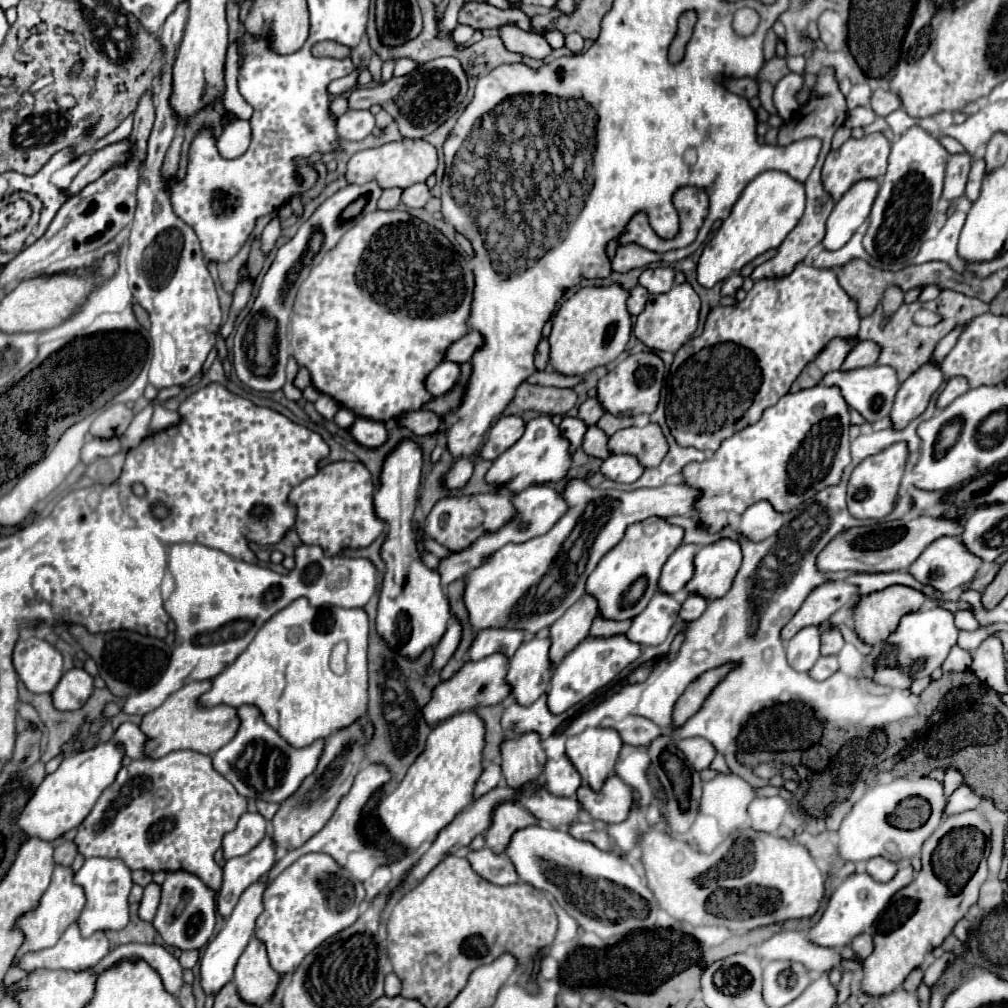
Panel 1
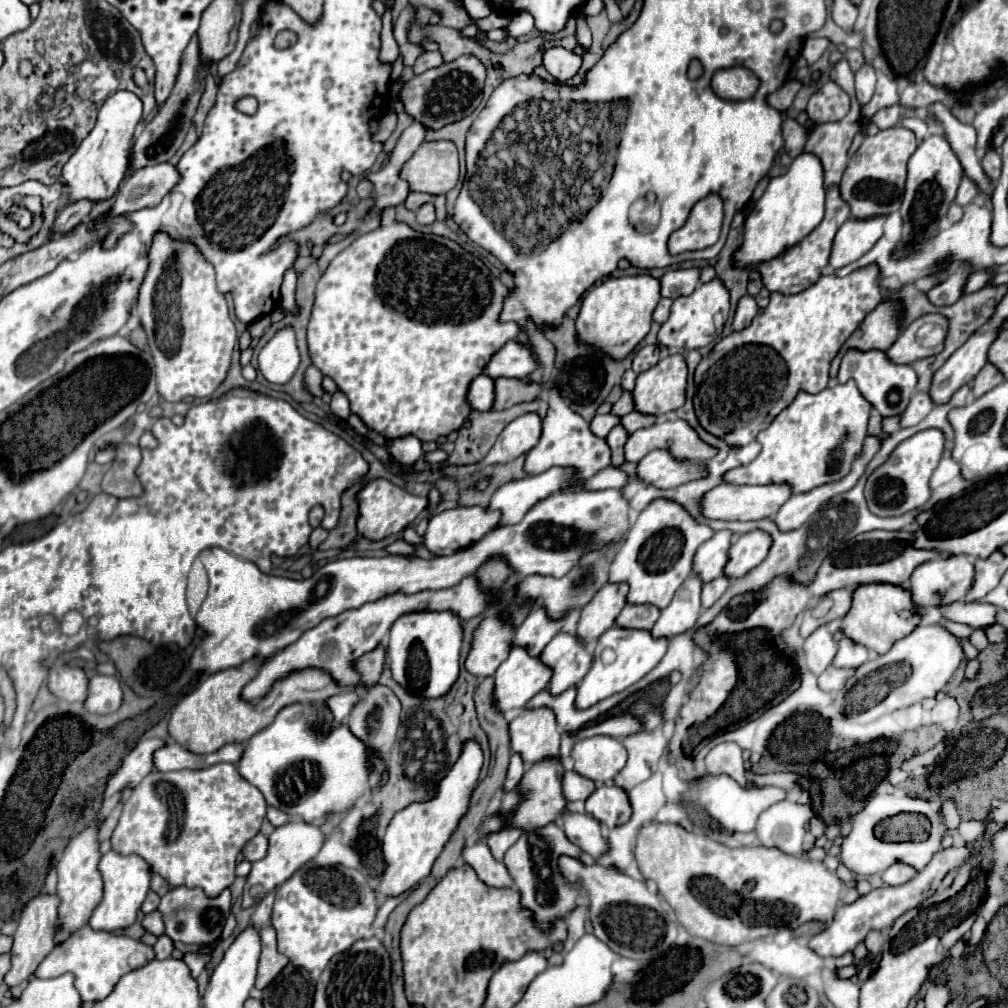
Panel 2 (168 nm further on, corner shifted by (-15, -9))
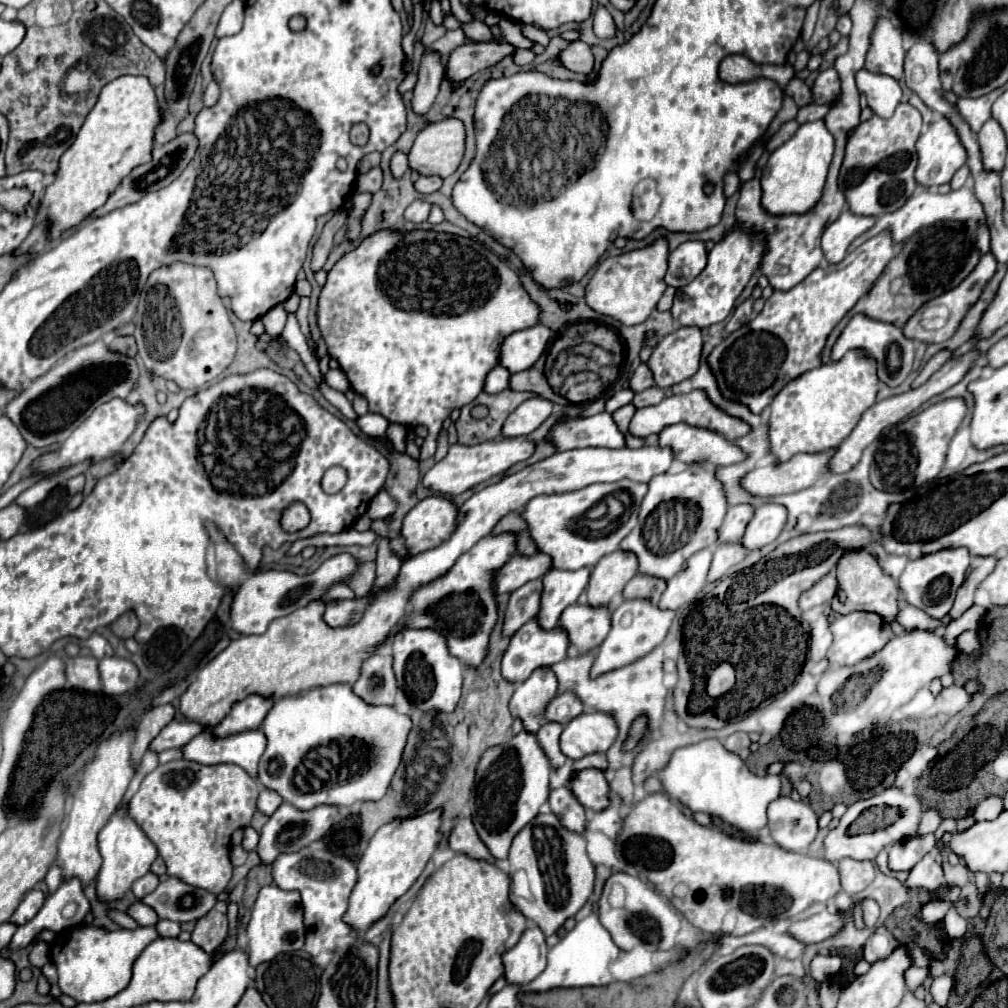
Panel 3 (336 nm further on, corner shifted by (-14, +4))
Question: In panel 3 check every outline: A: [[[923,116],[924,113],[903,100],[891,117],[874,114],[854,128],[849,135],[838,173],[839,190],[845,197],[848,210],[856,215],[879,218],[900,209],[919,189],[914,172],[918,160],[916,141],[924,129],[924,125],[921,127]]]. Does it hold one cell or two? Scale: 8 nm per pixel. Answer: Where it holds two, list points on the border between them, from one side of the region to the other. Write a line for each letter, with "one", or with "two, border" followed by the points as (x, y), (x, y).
A: one

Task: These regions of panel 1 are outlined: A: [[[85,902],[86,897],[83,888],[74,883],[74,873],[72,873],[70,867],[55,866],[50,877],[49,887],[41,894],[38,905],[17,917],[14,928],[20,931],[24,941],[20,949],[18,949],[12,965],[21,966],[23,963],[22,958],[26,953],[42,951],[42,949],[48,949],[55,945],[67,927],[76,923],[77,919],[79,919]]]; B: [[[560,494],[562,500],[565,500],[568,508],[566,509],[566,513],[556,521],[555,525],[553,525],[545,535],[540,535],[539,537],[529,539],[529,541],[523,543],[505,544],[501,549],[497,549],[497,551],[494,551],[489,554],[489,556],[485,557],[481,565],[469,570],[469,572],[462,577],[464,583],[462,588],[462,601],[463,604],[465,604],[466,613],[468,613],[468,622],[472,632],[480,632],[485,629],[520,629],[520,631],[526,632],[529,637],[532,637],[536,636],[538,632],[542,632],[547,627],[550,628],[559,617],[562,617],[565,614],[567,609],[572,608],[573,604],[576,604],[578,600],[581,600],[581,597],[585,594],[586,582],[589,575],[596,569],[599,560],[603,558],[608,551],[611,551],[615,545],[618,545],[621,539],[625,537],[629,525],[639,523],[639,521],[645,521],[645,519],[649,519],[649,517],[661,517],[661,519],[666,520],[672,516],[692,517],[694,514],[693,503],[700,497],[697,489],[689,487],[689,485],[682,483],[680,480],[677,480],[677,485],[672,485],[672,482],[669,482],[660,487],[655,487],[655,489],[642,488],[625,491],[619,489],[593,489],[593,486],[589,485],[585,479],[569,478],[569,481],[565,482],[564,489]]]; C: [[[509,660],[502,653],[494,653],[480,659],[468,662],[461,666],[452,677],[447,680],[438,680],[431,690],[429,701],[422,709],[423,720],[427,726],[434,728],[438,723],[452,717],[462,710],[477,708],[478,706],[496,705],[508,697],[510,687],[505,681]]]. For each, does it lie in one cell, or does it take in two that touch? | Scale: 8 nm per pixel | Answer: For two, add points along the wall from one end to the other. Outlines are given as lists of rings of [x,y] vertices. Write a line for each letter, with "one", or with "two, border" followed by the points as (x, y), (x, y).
A: one
B: one
C: one

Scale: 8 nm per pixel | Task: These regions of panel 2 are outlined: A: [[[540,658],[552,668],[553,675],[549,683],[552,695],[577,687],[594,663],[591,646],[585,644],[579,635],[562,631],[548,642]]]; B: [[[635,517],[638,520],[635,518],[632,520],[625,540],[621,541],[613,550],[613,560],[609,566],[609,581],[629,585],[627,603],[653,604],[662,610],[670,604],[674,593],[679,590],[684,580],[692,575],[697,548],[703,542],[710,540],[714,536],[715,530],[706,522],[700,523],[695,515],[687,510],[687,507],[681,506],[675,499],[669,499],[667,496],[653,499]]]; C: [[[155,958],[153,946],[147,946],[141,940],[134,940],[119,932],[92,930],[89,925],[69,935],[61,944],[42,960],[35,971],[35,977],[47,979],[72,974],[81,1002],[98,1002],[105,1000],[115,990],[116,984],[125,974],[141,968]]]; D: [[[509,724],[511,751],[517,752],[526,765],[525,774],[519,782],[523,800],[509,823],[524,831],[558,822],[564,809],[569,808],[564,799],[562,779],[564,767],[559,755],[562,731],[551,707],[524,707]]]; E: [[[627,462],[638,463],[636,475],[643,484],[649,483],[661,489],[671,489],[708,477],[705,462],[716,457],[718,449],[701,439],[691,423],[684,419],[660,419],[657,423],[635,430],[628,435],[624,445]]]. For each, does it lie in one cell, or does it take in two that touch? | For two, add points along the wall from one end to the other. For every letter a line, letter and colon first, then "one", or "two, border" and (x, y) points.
A: one
B: one
C: one
D: two, border (557, 756), (543, 757), (526, 766)
E: two, border (638, 463), (646, 453), (657, 448), (668, 449), (679, 458), (690, 458), (704, 463)

